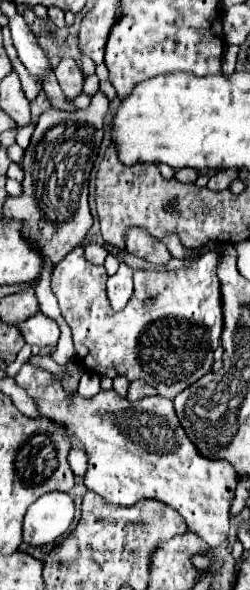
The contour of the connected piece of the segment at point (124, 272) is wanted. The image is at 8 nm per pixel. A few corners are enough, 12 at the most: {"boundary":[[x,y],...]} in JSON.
{"boundary":[[126,262],[108,278],[108,298],[122,310],[132,296],[132,268]]}

